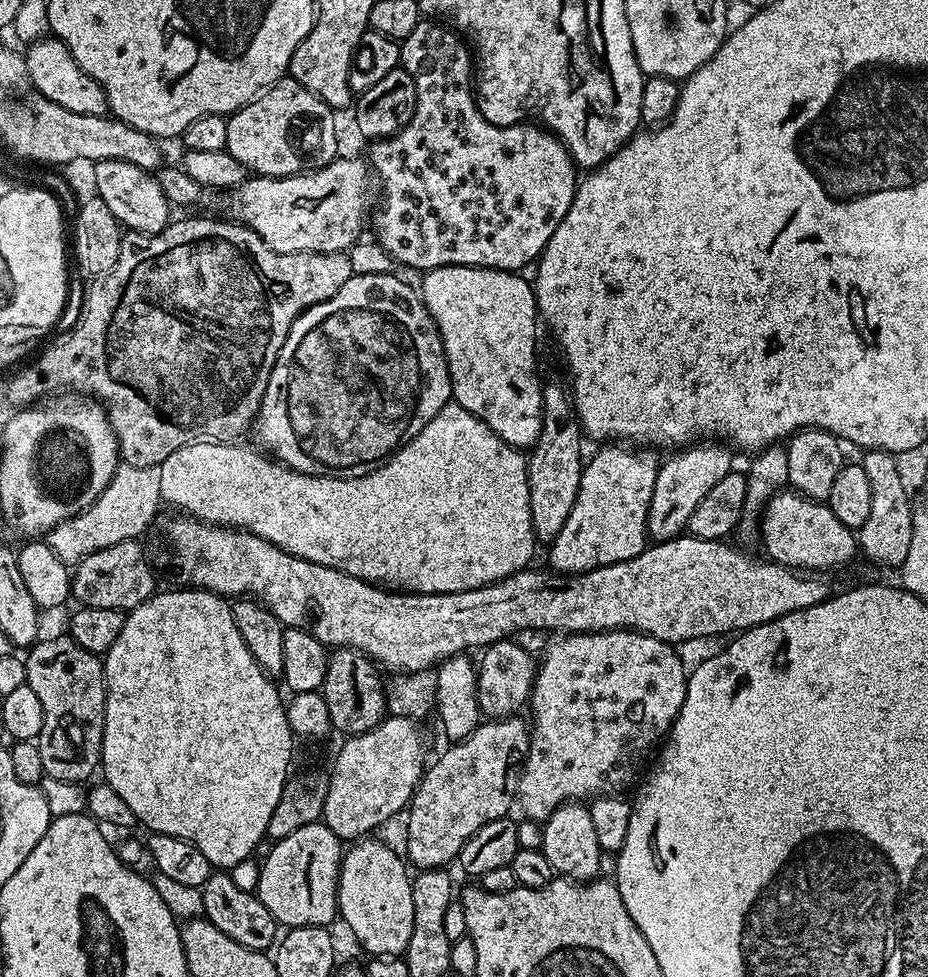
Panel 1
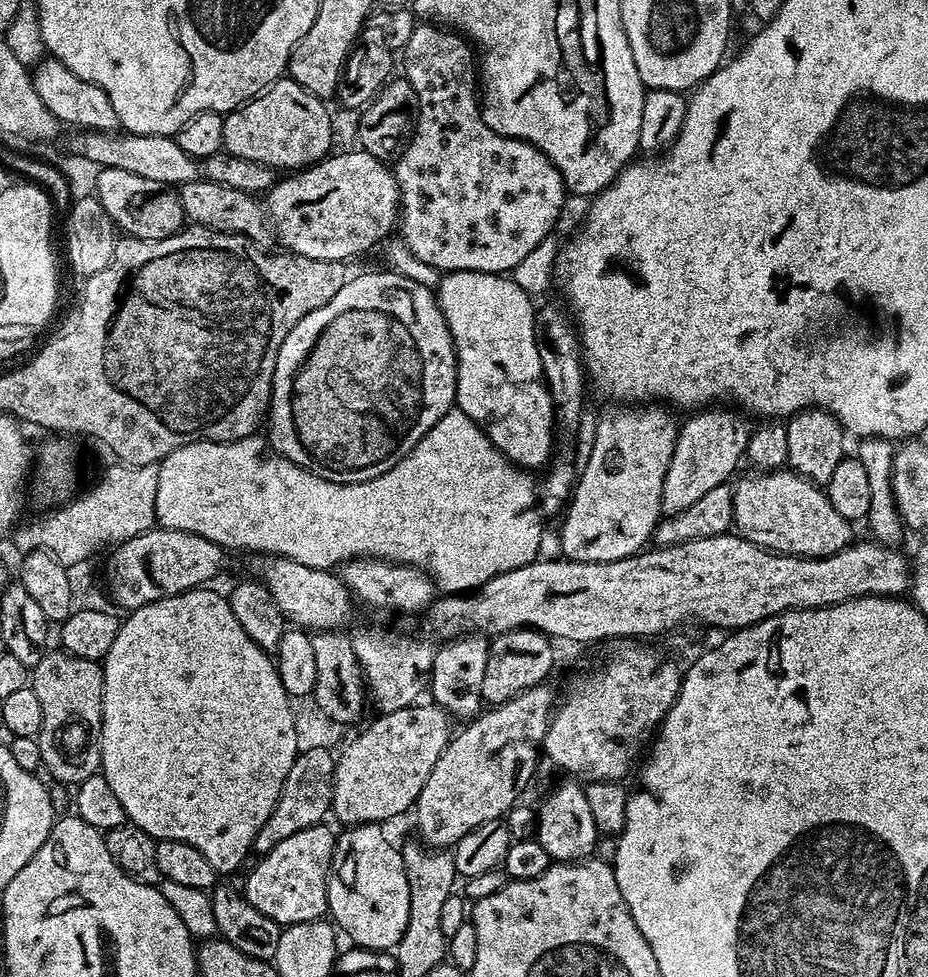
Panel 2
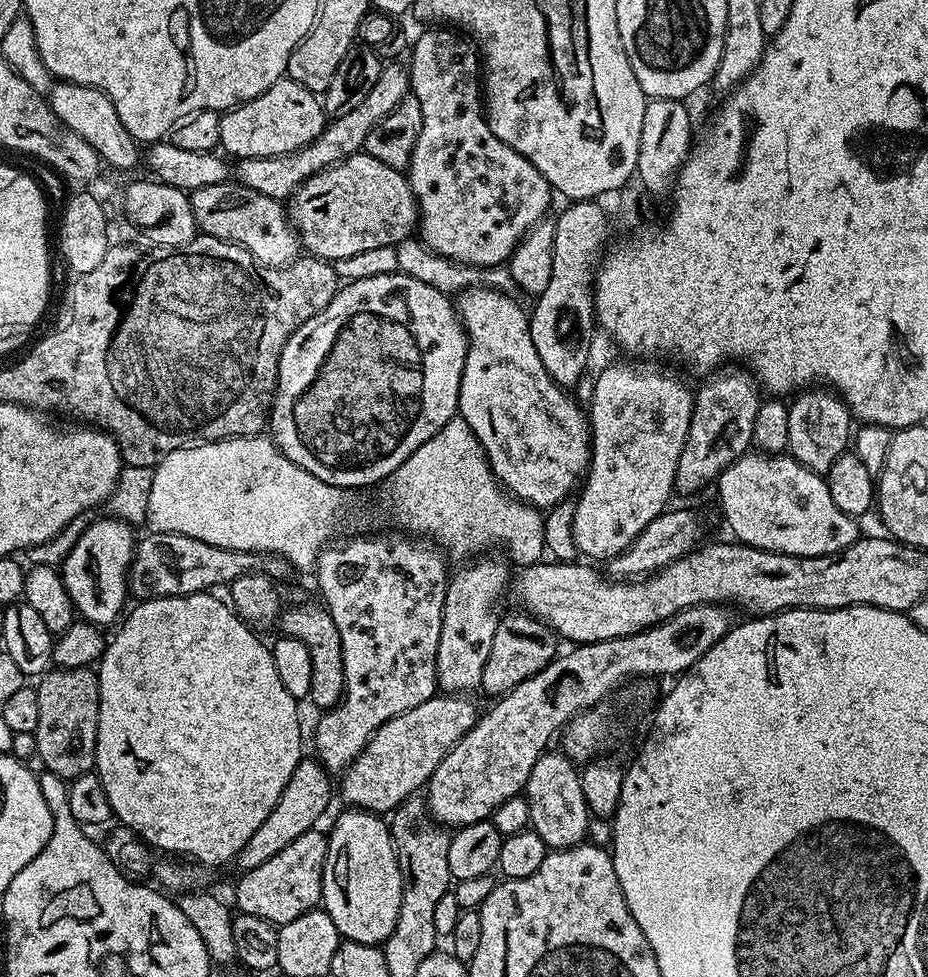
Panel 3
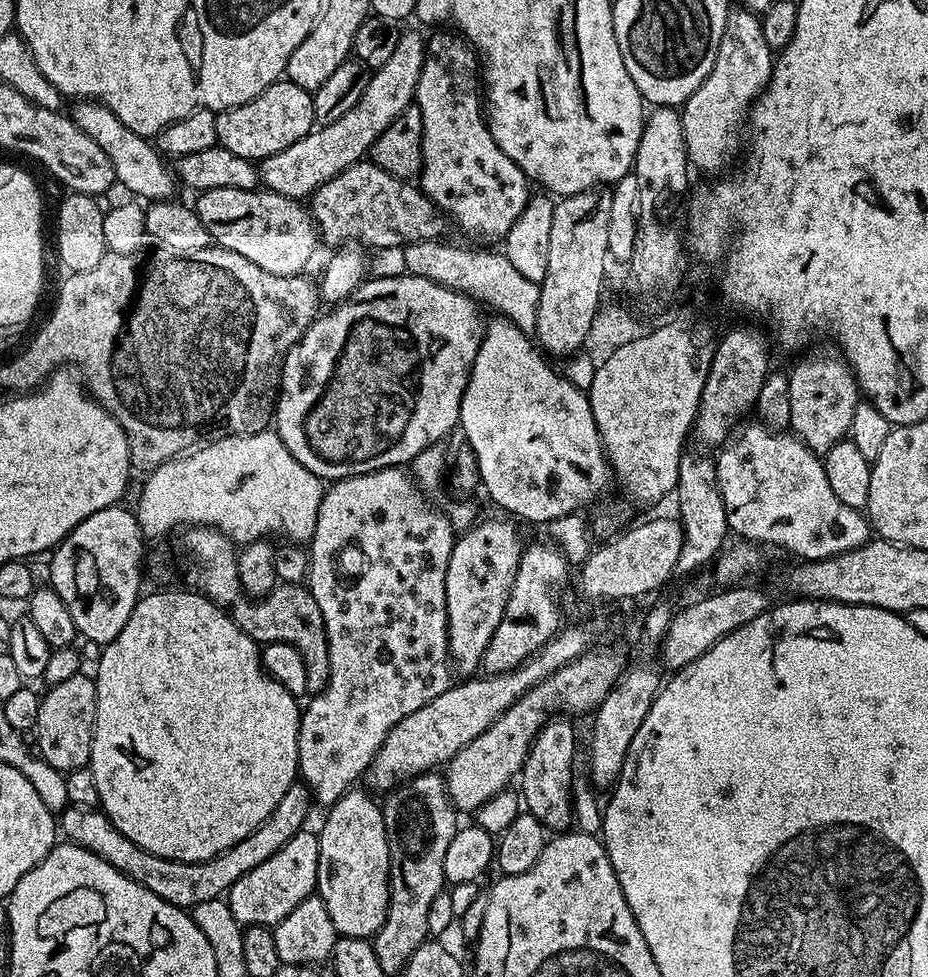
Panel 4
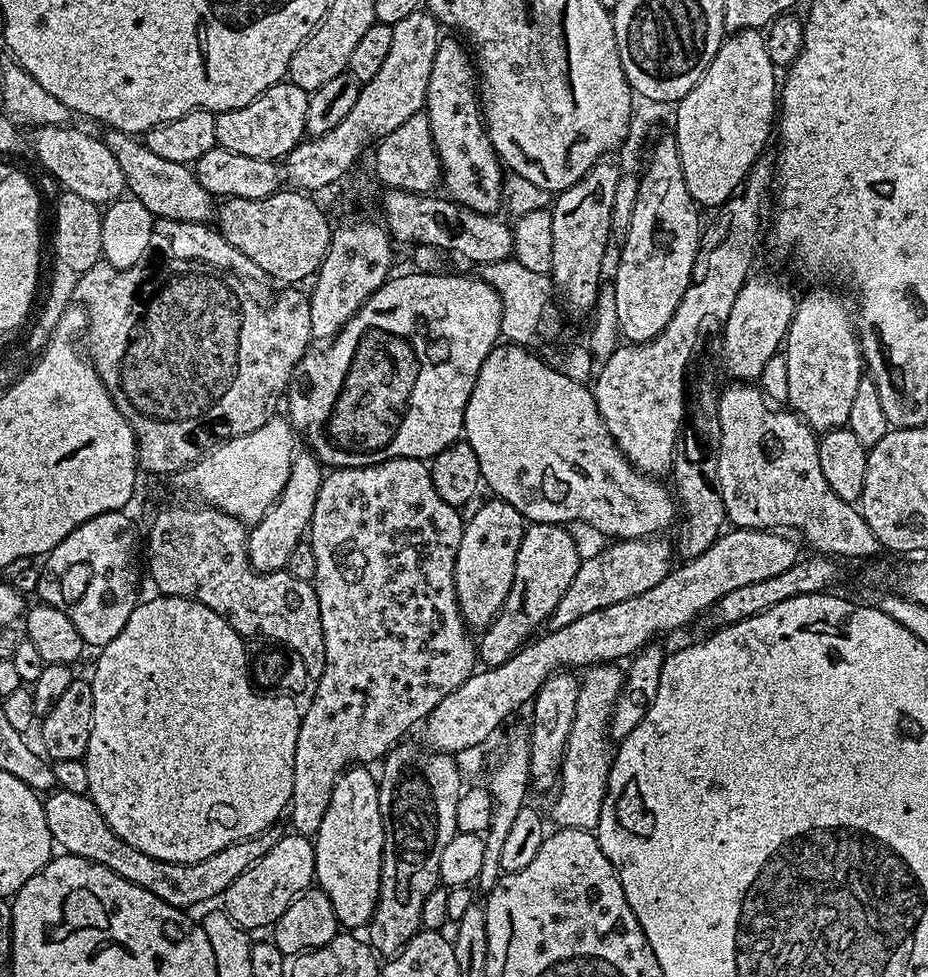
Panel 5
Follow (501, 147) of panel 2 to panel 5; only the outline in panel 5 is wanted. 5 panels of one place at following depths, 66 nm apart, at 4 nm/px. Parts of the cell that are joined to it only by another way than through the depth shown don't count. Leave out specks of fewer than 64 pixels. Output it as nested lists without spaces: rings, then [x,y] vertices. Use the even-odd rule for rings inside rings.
[[[445,35],[438,50],[434,50],[434,66],[430,66],[424,106],[442,173],[443,191],[464,208],[487,214],[499,213],[504,200],[506,172],[484,126],[473,53],[455,35]]]

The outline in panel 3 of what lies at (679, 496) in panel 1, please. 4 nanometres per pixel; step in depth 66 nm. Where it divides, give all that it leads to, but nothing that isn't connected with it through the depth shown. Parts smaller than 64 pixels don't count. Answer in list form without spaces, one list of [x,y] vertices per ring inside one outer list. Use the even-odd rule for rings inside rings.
[[[728,366],[723,370],[713,371],[705,380],[708,381],[700,389],[698,387],[695,389],[690,430],[682,446],[682,458],[678,458],[675,489],[679,493],[681,491],[684,494],[690,494],[698,491],[710,481],[713,483],[738,457],[743,456],[753,447],[754,420],[762,403],[762,395],[760,396],[762,388],[756,377],[743,367]]]

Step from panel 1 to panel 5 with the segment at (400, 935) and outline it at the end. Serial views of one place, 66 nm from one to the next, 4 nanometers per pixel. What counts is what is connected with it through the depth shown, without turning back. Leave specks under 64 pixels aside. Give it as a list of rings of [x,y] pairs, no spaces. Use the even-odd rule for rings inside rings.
[[[353,766],[340,773],[330,794],[330,806],[326,806],[326,814],[314,837],[315,883],[324,891],[326,898],[330,898],[337,925],[348,930],[363,929],[367,925],[380,893],[384,857],[384,827],[378,806],[380,786],[377,777],[368,772],[371,771],[367,767]]]

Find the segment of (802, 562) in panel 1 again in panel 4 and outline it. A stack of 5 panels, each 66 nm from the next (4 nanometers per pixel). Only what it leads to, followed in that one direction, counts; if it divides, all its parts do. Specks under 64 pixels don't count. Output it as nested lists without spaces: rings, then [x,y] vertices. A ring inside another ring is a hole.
[[[761,422],[753,423],[745,423],[745,428],[740,433],[737,431],[719,449],[720,457],[717,455],[714,460],[717,485],[722,502],[725,503],[729,529],[735,534],[737,532],[741,541],[757,546],[773,544],[776,548],[785,548],[786,551],[801,556],[799,559],[804,562],[829,560],[831,556],[867,544],[870,525],[865,513],[859,508],[846,506],[846,502],[838,502],[834,490],[830,490],[830,481],[826,479],[823,459],[810,451],[791,431],[772,431]]]

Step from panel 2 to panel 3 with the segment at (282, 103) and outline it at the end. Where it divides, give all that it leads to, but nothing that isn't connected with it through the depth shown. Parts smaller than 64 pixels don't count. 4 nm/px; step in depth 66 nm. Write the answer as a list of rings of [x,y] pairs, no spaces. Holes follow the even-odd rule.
[[[282,78],[258,94],[258,98],[237,104],[221,115],[220,148],[229,157],[241,160],[282,156],[314,142],[323,134],[325,127],[321,97],[298,82]]]

